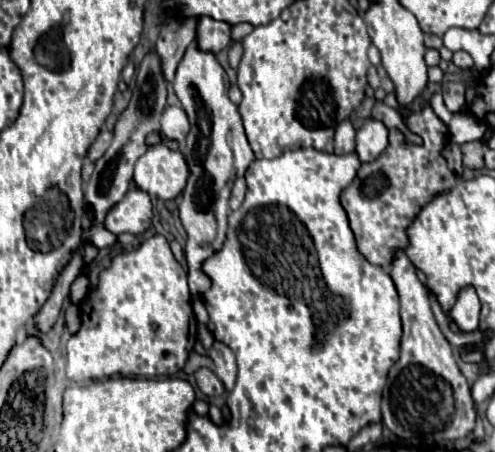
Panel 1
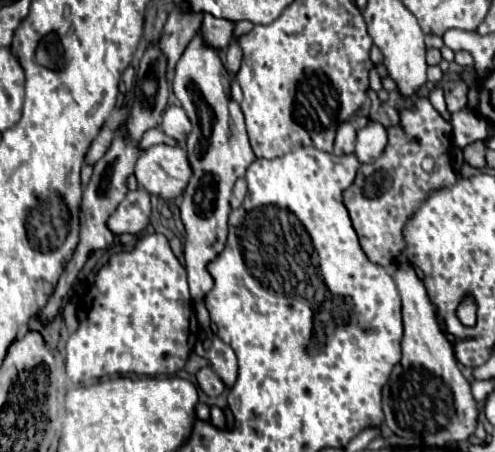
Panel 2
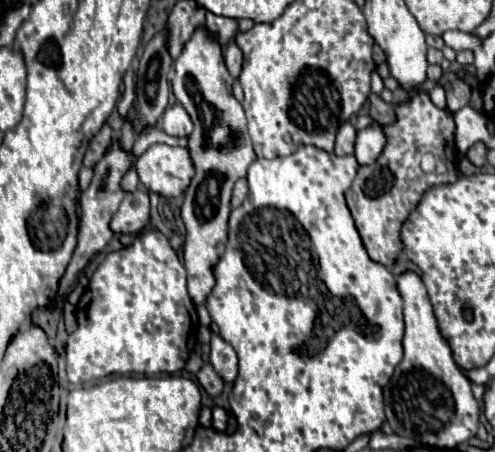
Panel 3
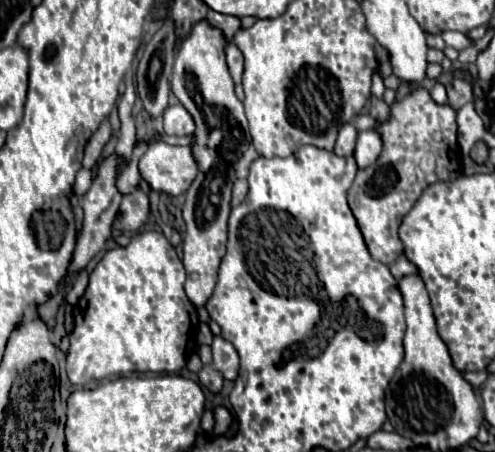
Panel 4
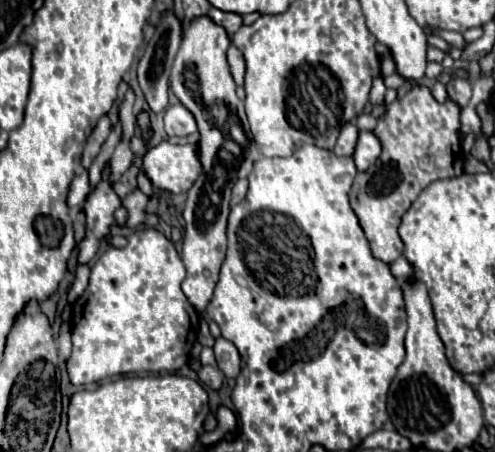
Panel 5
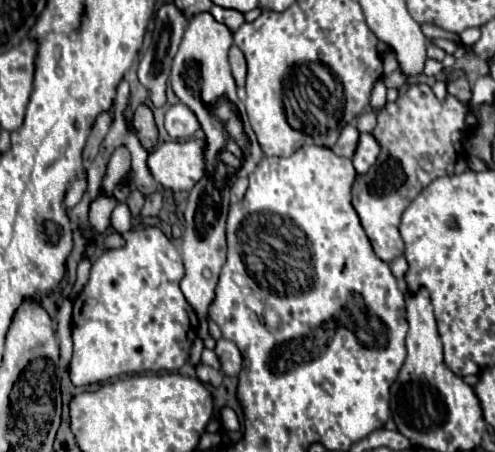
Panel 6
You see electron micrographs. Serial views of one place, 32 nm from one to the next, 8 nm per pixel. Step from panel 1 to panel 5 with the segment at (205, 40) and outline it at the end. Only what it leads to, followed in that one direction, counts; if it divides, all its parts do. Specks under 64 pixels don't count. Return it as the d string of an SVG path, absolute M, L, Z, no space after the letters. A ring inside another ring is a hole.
M210 8L208 10L208 16L212 20L216 20L216 24L224 26L230 36L242 26L242 16L240 14L234 14L234 12L224 12L224 10L218 10L218 8Z

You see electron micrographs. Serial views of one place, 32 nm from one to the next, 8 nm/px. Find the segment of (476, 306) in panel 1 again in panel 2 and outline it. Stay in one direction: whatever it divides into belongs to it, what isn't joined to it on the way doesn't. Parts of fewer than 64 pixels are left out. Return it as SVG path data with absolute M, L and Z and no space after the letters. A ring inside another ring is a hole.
M464 298L464 302L460 304L458 308L458 316L460 316L460 322L466 324L466 326L472 326L476 322L476 306L472 304L472 298Z

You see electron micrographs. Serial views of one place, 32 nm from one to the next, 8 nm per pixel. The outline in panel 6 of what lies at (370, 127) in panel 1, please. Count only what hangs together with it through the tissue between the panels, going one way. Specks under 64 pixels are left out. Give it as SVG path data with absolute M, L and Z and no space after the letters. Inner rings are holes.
M360 134L360 144L352 156L354 168L358 174L366 174L370 170L370 166L376 162L380 154L380 146L376 144L376 138L372 134Z

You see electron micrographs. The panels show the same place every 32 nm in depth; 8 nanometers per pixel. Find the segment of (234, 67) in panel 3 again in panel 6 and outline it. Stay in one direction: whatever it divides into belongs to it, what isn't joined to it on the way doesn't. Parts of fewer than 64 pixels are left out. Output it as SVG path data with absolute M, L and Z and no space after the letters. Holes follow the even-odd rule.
M238 46L230 48L230 66L232 66L232 74L234 74L236 84L244 86L244 82L246 82L246 58Z

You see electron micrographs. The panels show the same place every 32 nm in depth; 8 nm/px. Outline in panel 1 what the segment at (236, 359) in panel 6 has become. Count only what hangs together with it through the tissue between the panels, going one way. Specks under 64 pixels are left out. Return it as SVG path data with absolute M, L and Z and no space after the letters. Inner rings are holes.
M214 340L210 350L205 350L201 343L197 341L194 345L194 351L212 358L216 376L224 382L226 390L230 392L234 388L234 382L236 382L236 358L234 358L234 352L226 344L218 342L218 340Z

